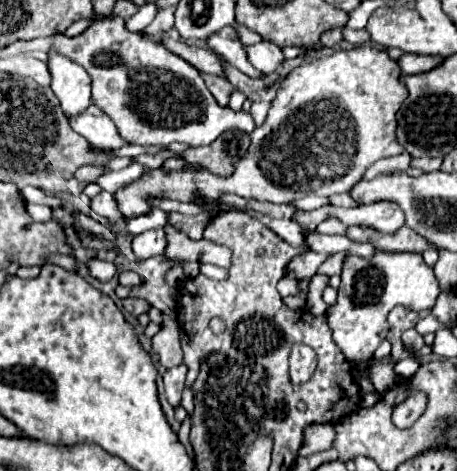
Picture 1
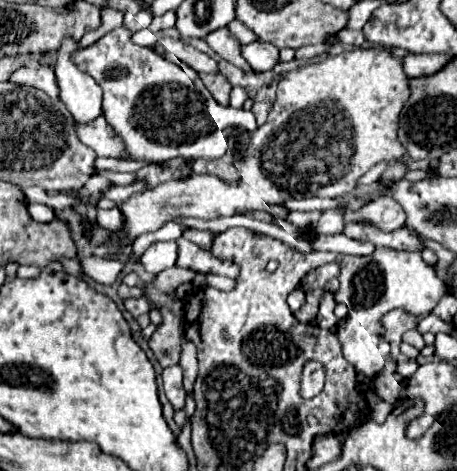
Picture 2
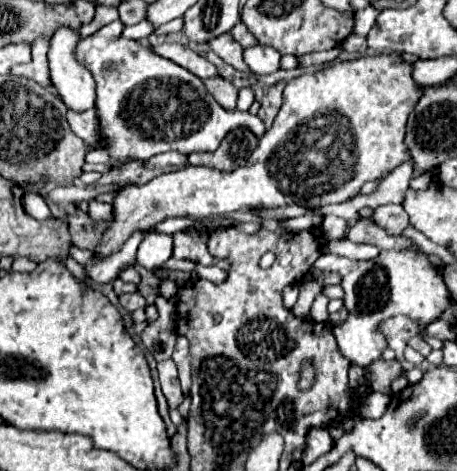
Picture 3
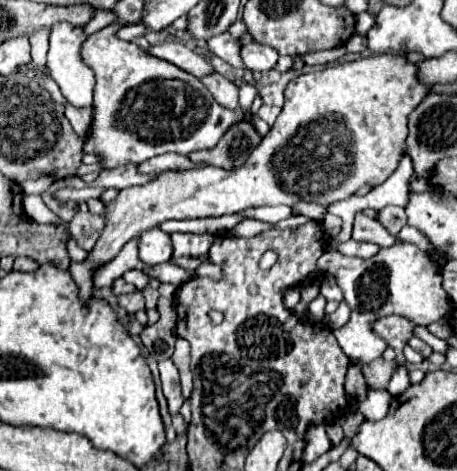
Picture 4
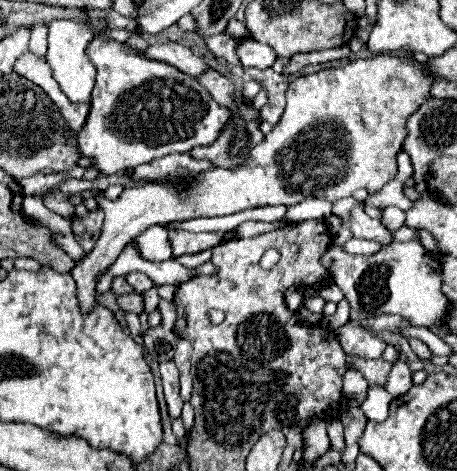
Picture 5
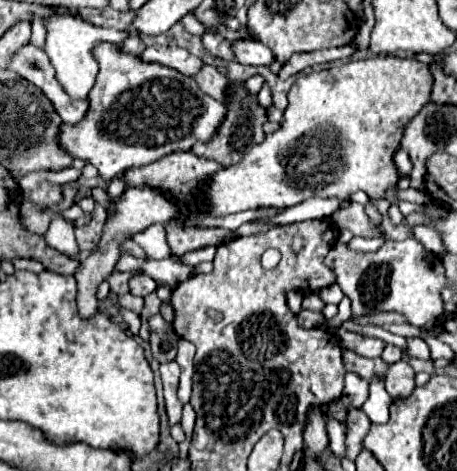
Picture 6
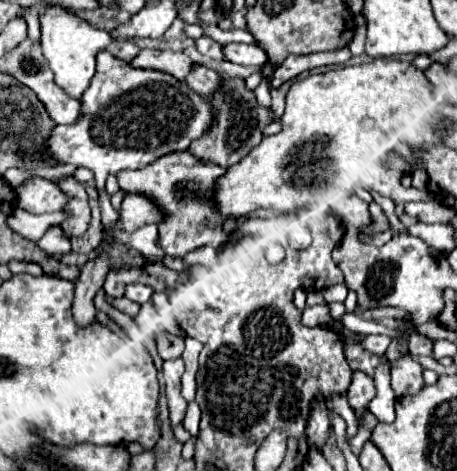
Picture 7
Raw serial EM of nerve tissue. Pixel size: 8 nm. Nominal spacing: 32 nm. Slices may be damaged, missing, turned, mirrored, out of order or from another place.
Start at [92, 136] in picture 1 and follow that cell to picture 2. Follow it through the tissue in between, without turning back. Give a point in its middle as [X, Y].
[106, 143]

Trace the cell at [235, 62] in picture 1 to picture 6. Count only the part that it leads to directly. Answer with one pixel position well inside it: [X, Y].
[223, 48]

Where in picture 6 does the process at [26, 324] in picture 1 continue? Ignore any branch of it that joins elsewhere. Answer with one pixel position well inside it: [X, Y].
[26, 355]

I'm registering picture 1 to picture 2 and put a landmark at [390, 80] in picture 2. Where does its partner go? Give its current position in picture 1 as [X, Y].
[390, 79]

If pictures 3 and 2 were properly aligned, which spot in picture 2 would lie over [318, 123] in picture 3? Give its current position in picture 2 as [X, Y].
[313, 117]

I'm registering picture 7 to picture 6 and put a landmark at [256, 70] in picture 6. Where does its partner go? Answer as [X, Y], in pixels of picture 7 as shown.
[252, 73]

